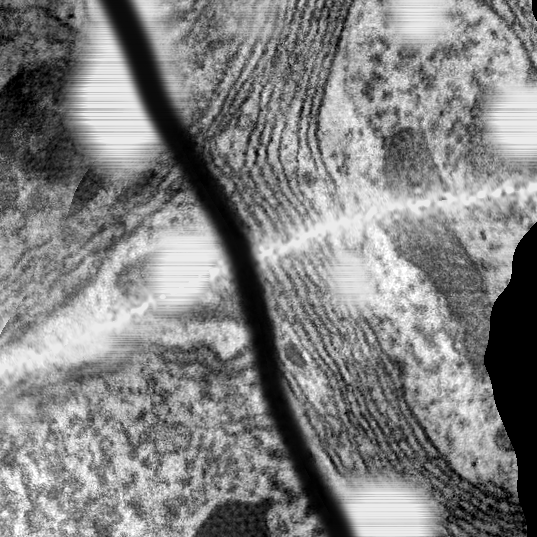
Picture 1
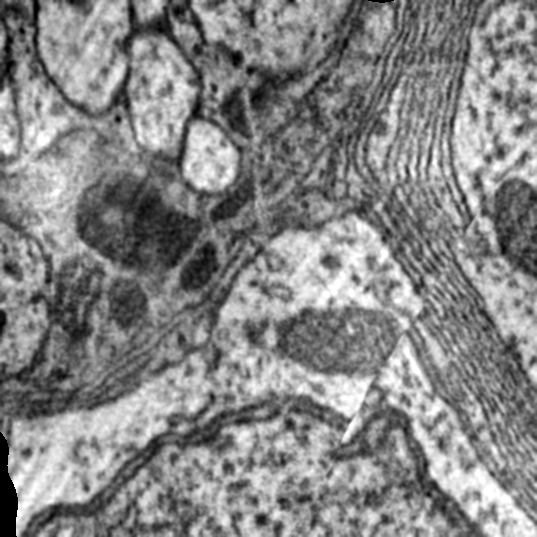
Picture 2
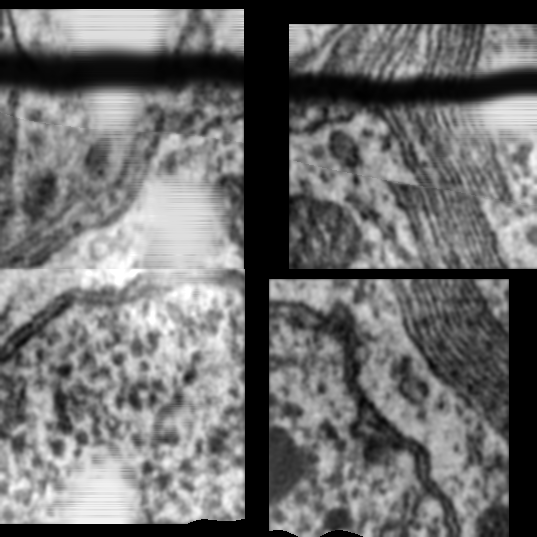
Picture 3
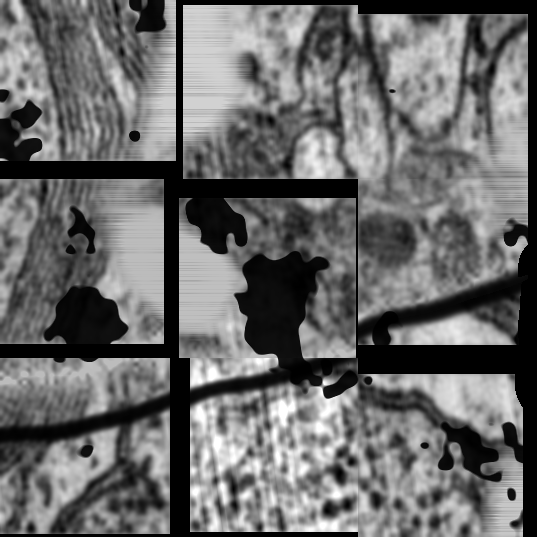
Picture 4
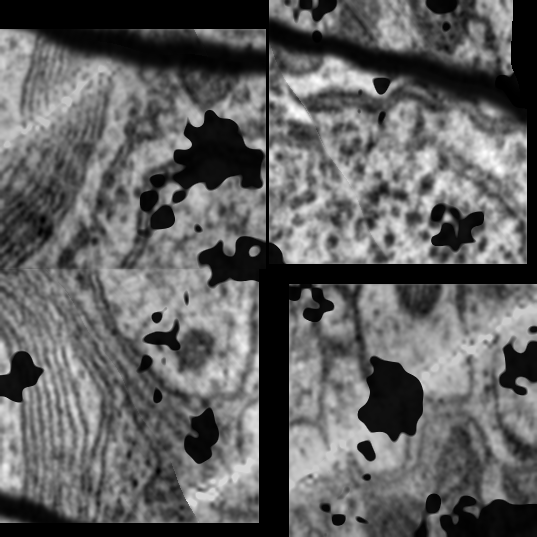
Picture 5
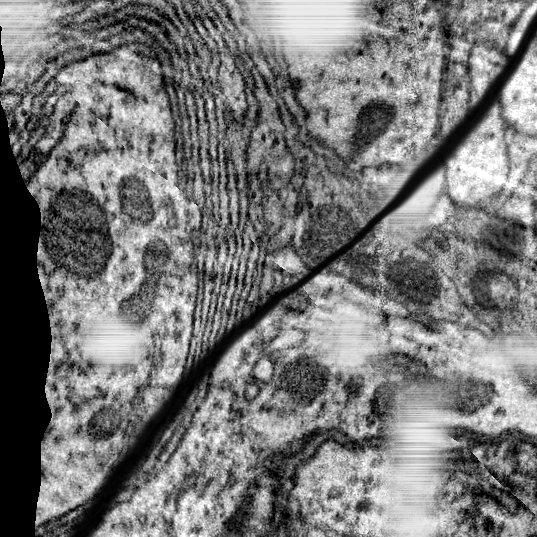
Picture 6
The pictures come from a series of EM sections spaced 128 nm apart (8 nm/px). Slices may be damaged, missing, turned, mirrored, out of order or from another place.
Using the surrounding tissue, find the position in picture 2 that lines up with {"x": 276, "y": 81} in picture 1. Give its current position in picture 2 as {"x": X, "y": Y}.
{"x": 405, "y": 96}

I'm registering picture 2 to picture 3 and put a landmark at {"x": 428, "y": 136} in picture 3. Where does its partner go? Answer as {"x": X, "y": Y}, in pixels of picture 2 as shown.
{"x": 422, "y": 237}

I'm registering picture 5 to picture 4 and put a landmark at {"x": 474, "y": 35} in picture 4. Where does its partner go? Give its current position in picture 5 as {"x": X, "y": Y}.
{"x": 468, "y": 310}

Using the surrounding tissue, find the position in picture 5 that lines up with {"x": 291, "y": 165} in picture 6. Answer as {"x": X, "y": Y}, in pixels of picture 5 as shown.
{"x": 135, "y": 449}

